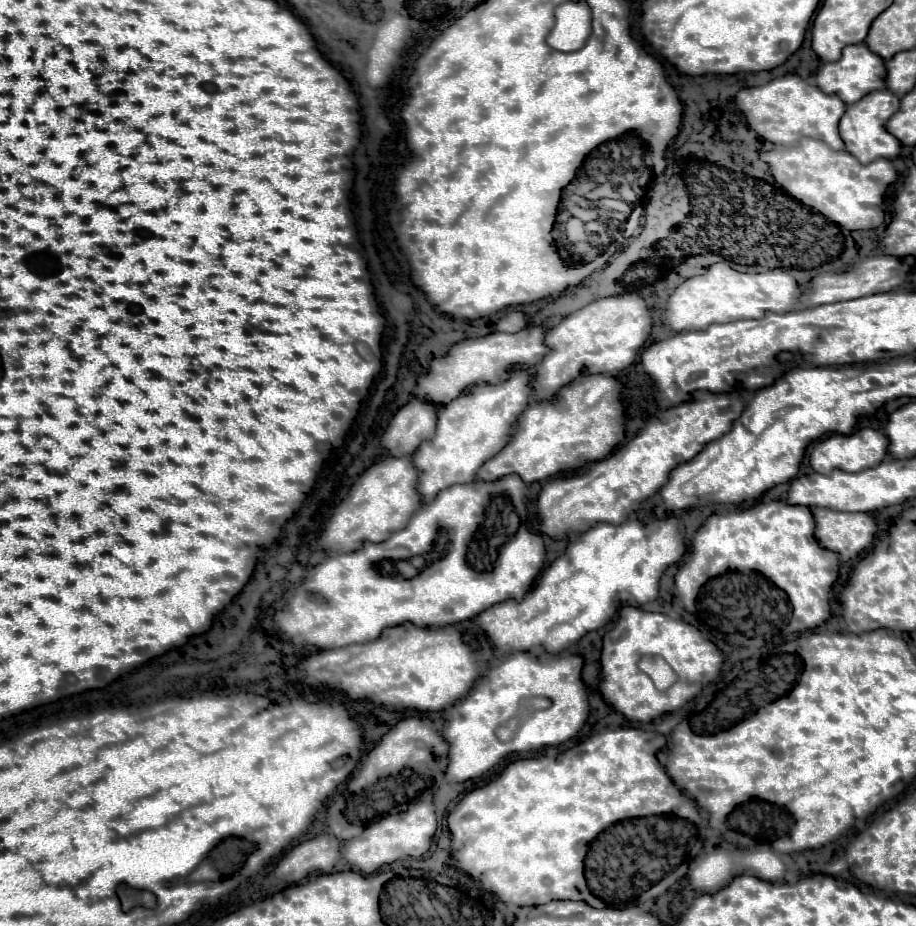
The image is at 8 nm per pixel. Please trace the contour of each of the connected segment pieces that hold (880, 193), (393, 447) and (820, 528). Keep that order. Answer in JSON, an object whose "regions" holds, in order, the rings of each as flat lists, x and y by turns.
{"regions":[[[805,137,797,147,777,147,761,153,761,159,771,165,775,181,803,205,825,215,829,221,855,231,877,229,885,221,885,193,899,179,897,169,889,159,877,159,873,165,861,165,847,151,835,151,825,141]],[[413,397,403,405,389,423,381,443,389,455,411,455,417,447,433,437,437,425,437,405]],[[813,509,817,541,833,549,841,561,855,559,873,543,877,523,871,513,841,513,831,509]]]}

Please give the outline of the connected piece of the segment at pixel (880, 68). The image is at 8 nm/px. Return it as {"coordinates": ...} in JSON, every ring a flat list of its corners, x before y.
{"coordinates":[[859,43,859,45,847,45,843,49,843,57,839,61,821,65,815,79,817,79,817,85,821,91,833,93,833,95,841,97,845,103,855,103,877,89,885,89,885,77,887,77,885,61,877,53,869,51,869,47,865,43]]}

